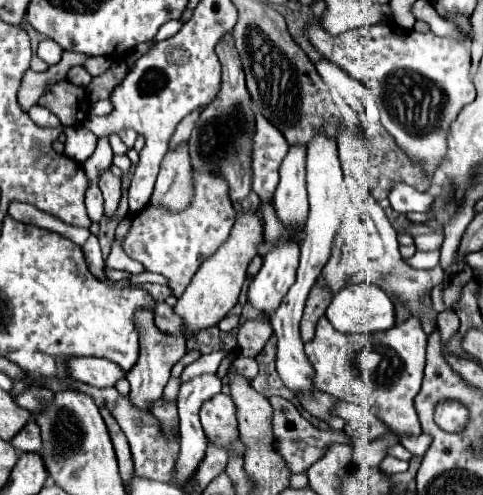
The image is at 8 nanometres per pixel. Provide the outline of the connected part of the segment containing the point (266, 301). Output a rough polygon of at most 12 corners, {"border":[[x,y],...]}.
{"border":[[299,245],[263,257],[247,303],[271,317],[295,281]]}

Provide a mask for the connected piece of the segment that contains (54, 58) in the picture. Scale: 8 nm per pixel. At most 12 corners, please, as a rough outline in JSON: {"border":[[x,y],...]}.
{"border":[[53,39],[37,47],[37,57],[47,65],[61,59],[61,47]]}

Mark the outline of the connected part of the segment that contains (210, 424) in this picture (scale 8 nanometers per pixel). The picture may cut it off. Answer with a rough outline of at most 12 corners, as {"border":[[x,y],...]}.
{"border":[[219,393],[199,415],[213,445],[237,443],[237,407]]}

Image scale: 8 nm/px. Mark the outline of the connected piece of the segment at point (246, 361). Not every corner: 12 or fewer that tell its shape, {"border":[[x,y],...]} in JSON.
{"border":[[237,357],[235,369],[243,377],[257,375],[257,361],[253,357]]}

